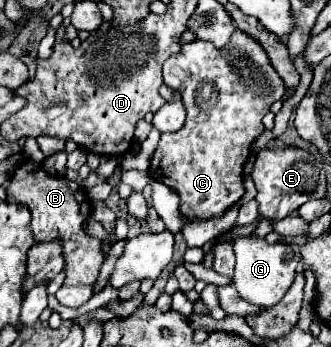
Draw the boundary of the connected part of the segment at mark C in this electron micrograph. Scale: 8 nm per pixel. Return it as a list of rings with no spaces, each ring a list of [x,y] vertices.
[[[235,28],[231,40],[223,48],[215,48],[205,40],[183,44],[181,52],[173,54],[163,64],[163,80],[169,88],[181,92],[183,104],[187,106],[187,120],[181,130],[161,136],[159,146],[151,158],[149,176],[179,194],[179,212],[183,214],[183,218],[207,220],[213,216],[223,216],[245,194],[243,166],[251,154],[253,142],[263,132],[261,118],[269,112],[273,102],[285,96],[285,82],[271,66],[263,46],[239,28]]]

